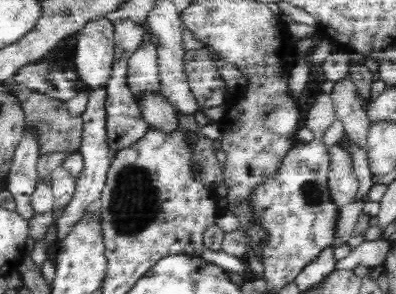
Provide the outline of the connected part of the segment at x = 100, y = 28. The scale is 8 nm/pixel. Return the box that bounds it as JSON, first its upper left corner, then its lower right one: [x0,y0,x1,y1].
[71,16,114,91]

